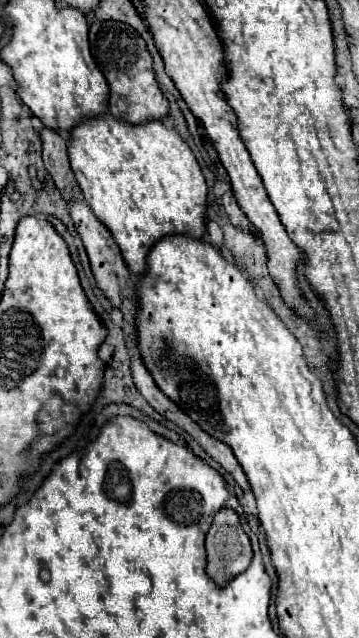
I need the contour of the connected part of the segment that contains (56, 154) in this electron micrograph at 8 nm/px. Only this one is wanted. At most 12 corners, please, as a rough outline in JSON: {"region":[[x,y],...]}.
{"region":[[42,128],[42,160],[62,196],[78,196],[66,138]]}

